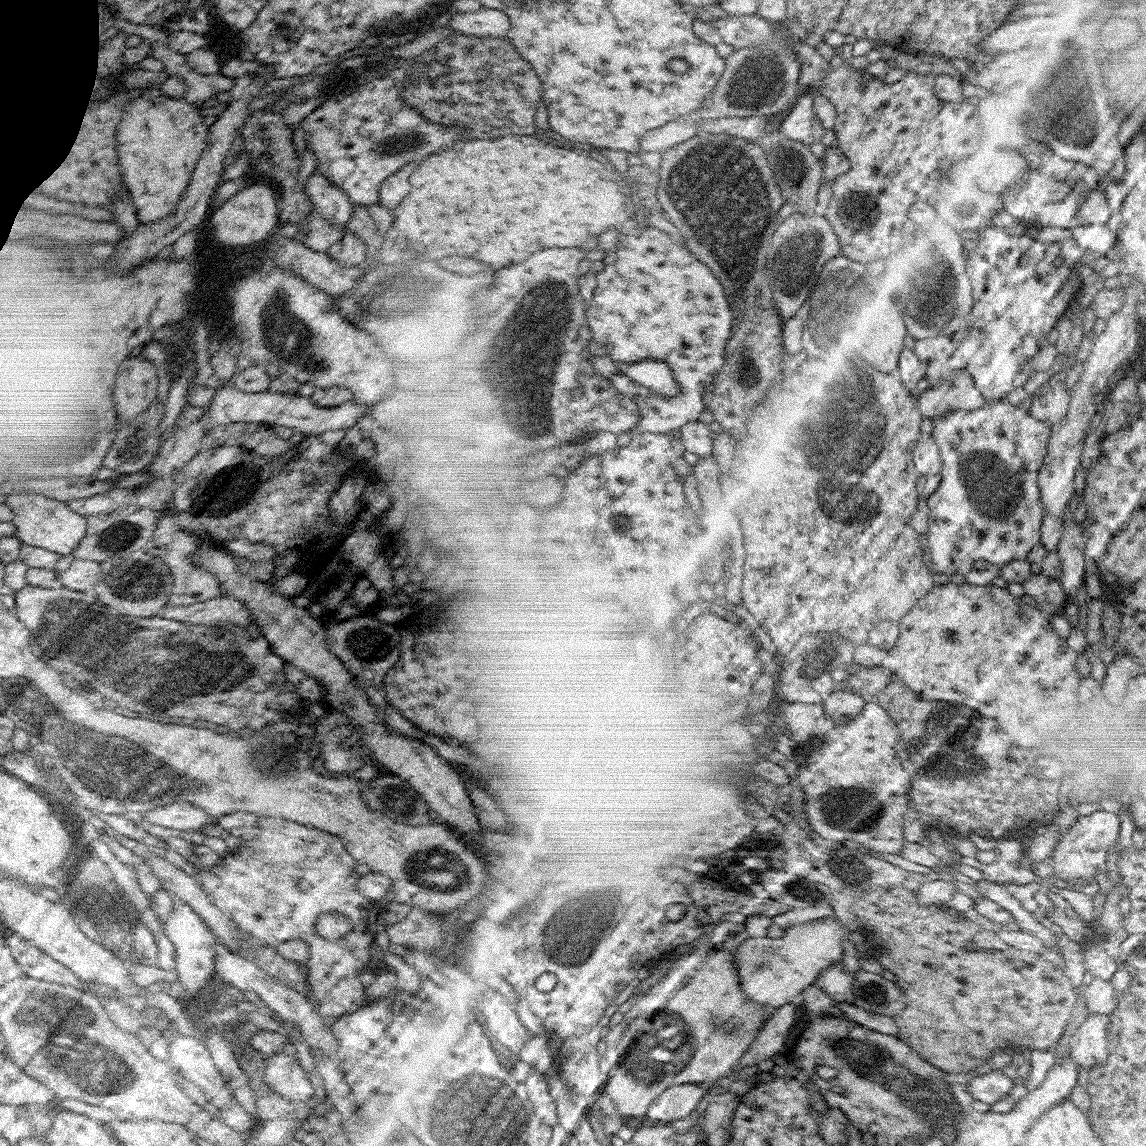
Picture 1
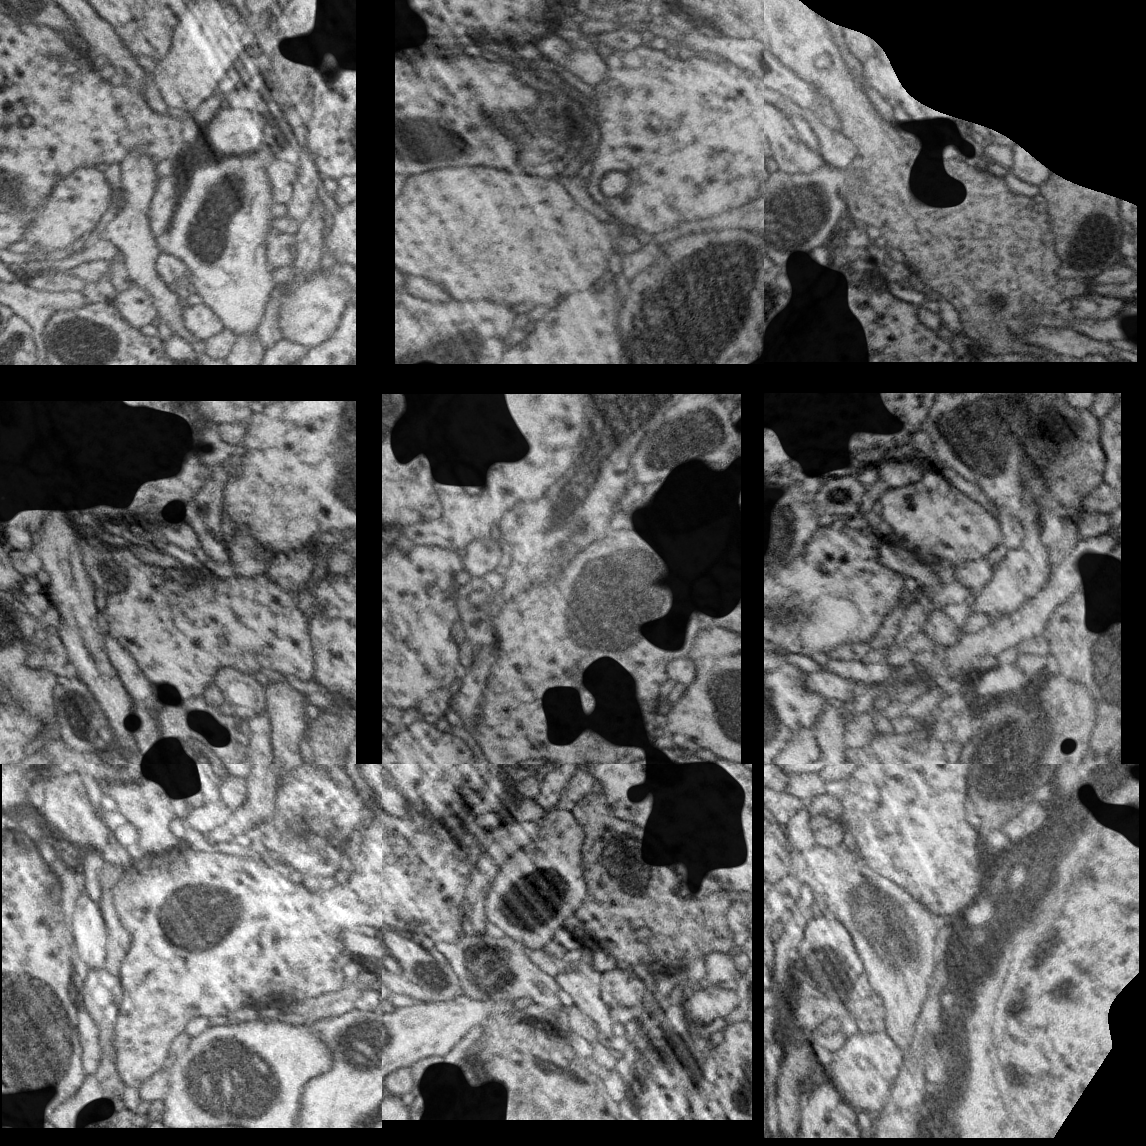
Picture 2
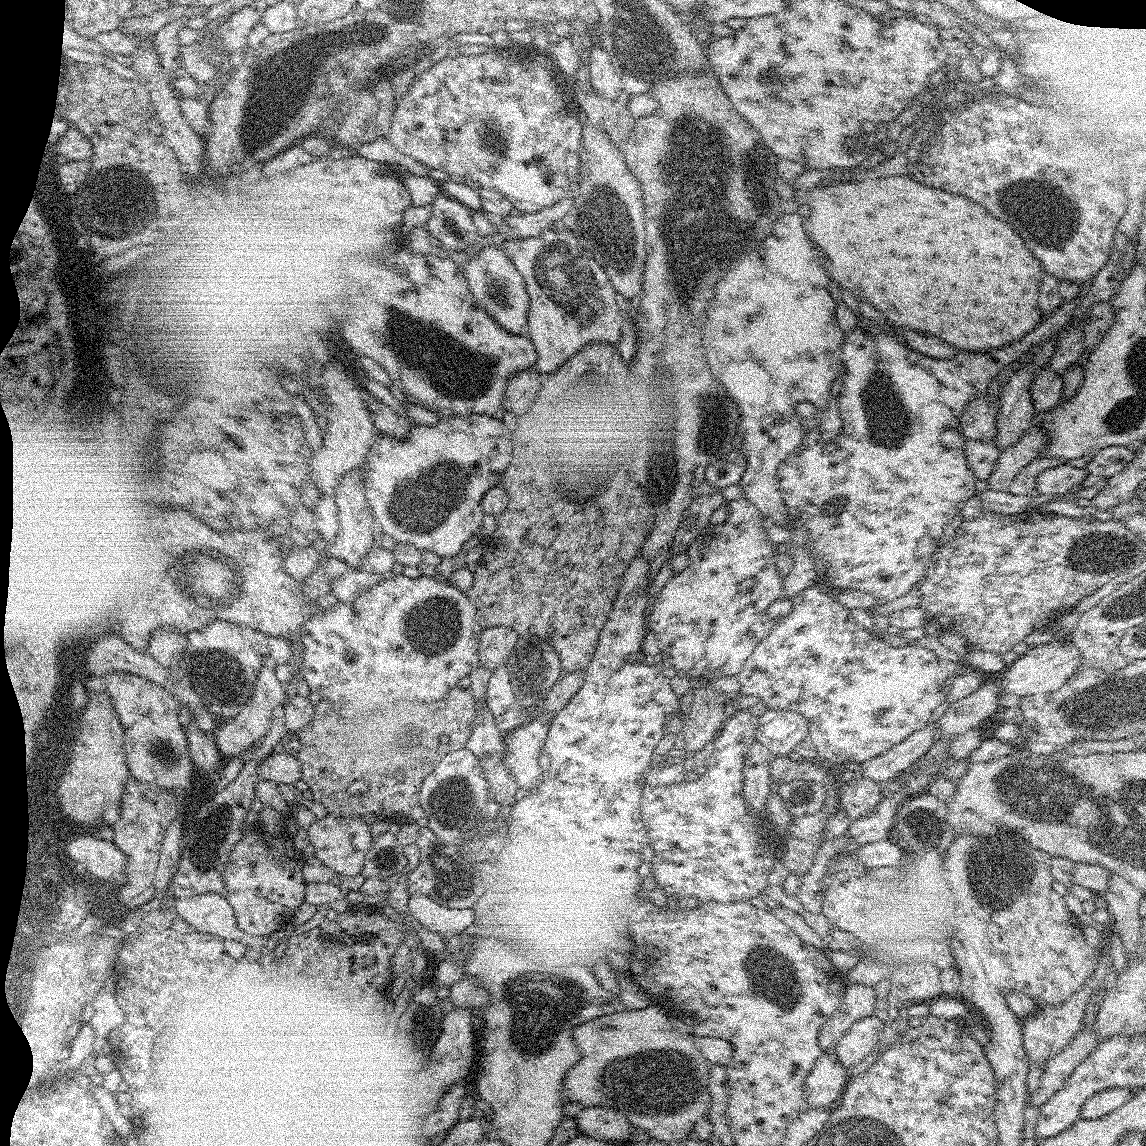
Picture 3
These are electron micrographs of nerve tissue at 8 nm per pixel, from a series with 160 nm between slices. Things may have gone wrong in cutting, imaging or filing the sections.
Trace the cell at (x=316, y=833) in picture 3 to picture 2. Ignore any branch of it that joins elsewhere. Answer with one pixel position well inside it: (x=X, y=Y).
(x=618, y=988)

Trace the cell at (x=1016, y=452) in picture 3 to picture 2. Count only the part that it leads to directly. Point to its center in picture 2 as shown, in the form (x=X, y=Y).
(x=246, y=358)

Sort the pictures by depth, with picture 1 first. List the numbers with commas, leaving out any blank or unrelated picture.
1, 2, 3

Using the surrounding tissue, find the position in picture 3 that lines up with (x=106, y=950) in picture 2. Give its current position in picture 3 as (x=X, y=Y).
(x=832, y=1054)

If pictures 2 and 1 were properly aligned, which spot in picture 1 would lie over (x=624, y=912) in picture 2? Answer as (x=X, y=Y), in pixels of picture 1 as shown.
(x=966, y=788)

